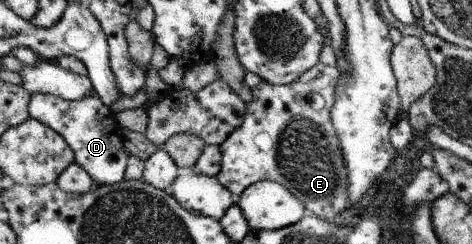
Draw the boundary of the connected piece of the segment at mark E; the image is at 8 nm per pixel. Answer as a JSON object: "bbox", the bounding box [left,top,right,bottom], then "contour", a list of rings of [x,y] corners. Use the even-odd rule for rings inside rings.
{"bbox":[216,63,350,219],"contour":[[[320,63],[304,73],[299,80],[289,85],[273,85],[260,81],[254,91],[252,100],[247,104],[243,125],[237,128],[221,144],[221,171],[216,175],[217,181],[226,186],[235,198],[240,197],[249,187],[260,181],[274,181],[287,187],[304,205],[307,212],[318,218],[334,219],[350,204],[348,197],[348,171],[344,165],[342,147],[335,127],[331,123],[331,112],[335,108],[336,83],[340,70],[337,65],[330,67]]]}

